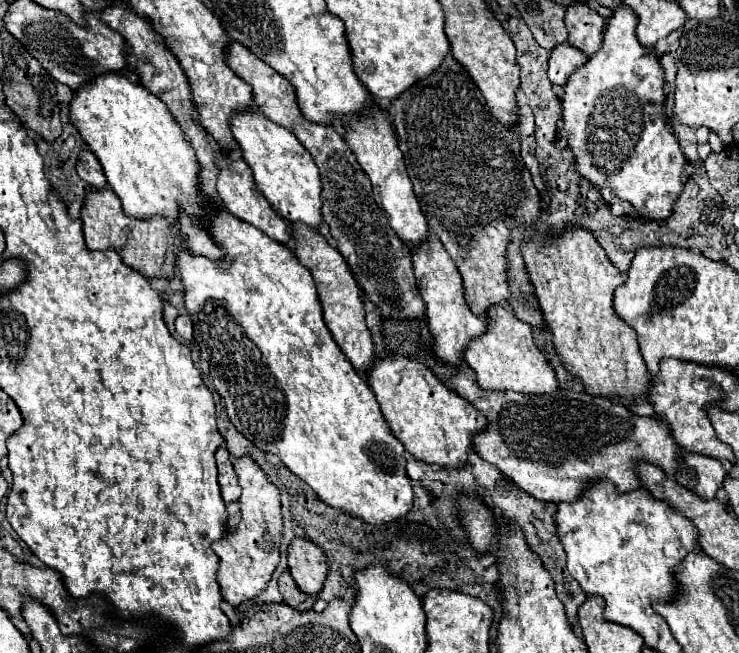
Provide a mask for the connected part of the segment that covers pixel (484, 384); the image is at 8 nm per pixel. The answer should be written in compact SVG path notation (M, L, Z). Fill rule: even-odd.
M502 305L492 307L488 333L466 347L464 361L476 371L478 385L486 391L516 391L524 395L556 395L558 391L556 373L536 347L532 327Z

